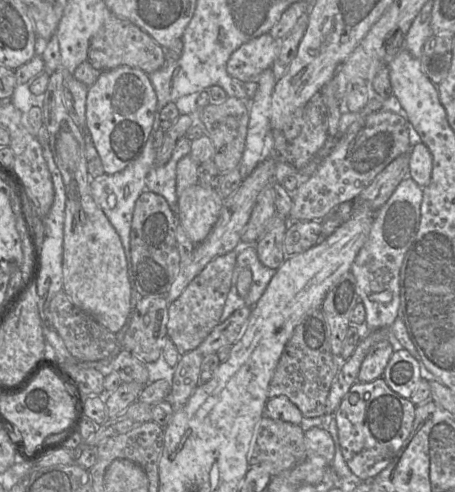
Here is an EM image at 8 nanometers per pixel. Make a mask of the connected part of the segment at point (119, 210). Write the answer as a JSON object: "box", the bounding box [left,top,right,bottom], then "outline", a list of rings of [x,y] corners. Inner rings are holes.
{"box":[90,132,155,263],"outline":[[[151,132],[145,149],[126,168],[115,174],[104,173],[90,179],[92,196],[119,235],[126,253],[127,263],[130,258],[130,230],[135,202],[145,189],[148,190],[146,188],[146,175],[154,166],[155,157]]]}

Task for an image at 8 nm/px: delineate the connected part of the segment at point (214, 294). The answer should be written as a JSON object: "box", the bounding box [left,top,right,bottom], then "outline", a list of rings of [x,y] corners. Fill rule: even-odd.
{"box":[167,251,238,355],"outline":[[[235,251],[220,255],[187,285],[180,296],[169,303],[167,334],[180,355],[198,347],[221,322],[223,308],[233,283],[238,254]]]}

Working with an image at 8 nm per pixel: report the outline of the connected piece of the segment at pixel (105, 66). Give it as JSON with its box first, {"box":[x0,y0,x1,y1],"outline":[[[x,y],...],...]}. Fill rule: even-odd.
{"box":[88,14,167,74],"outline":[[[111,14],[90,41],[88,61],[99,71],[107,71],[120,66],[130,66],[150,74],[161,69],[167,59],[162,46],[147,32],[130,21]]]}

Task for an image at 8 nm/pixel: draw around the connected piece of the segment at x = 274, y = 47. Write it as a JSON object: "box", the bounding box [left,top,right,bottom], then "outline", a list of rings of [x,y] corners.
{"box":[226,33,278,82],"outline":[[[264,33],[254,38],[235,50],[226,64],[227,73],[241,82],[256,82],[259,75],[272,65],[278,54],[278,40],[274,39],[269,33]]]}

